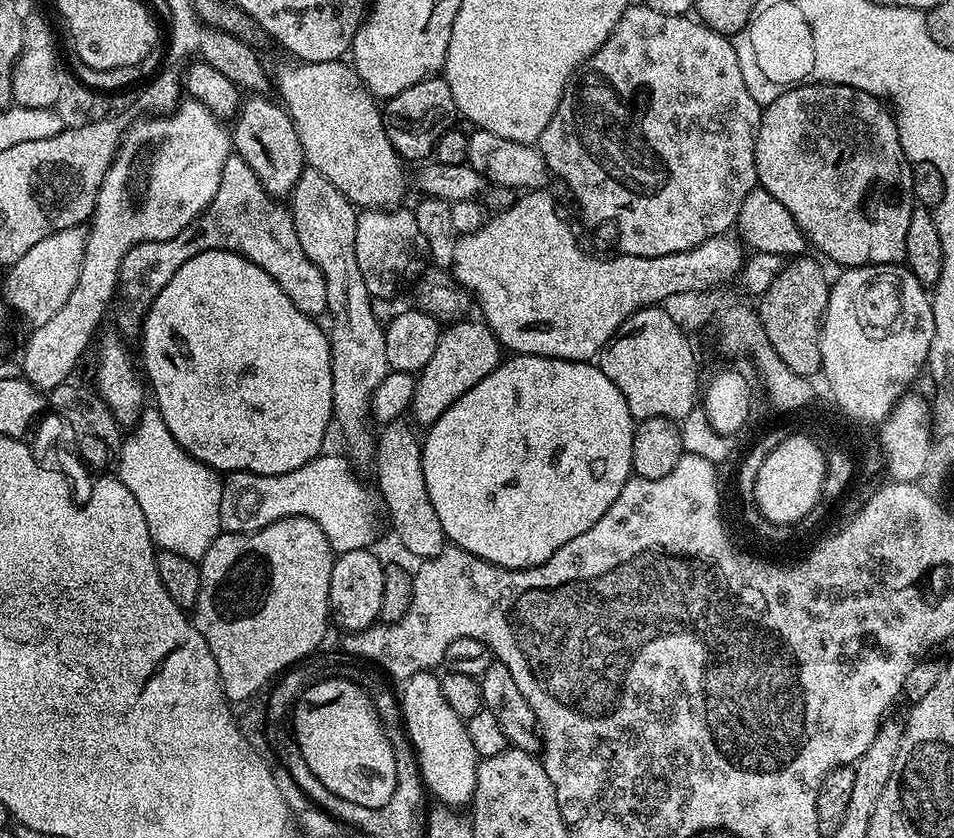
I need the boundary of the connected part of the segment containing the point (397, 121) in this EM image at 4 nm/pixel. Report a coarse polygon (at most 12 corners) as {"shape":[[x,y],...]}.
{"shape":[[439,75],[383,105],[384,129],[408,162],[427,161],[458,119]]}

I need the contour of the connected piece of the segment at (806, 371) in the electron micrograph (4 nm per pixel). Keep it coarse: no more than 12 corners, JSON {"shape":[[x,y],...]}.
{"shape":[[789,259],[758,300],[770,346],[794,374],[821,371],[830,276]]}

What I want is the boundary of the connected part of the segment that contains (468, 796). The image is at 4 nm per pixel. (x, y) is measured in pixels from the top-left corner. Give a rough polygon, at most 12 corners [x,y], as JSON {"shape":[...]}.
{"shape":[[429,670],[398,695],[420,776],[444,806],[471,805],[478,757]]}

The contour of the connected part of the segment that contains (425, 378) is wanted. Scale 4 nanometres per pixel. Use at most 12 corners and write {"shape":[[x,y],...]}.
{"shape":[[483,319],[449,323],[410,416],[431,426],[502,363]]}

